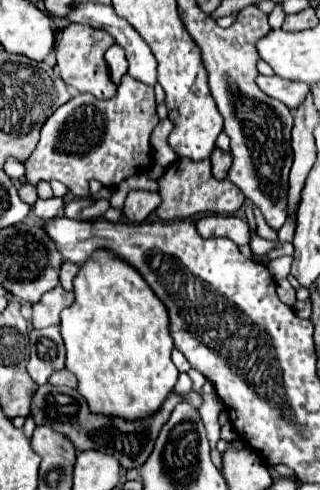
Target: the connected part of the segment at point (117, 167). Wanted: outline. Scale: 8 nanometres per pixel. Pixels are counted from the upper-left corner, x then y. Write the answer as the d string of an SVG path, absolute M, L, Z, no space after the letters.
M125 75L117 95L109 101L99 101L93 95L79 93L61 105L41 127L41 141L33 155L23 163L27 183L61 181L73 195L85 197L89 181L97 179L103 187L117 187L127 177L151 165L149 135L159 123L155 111L153 87Z

